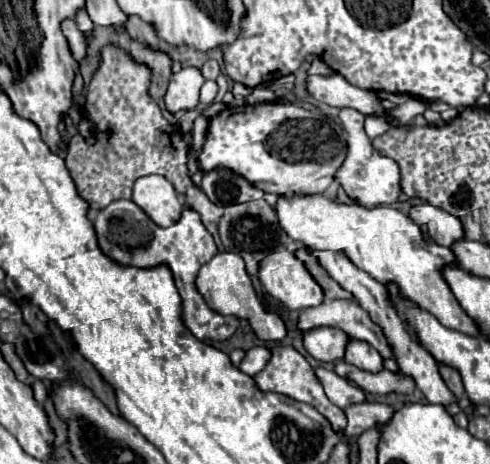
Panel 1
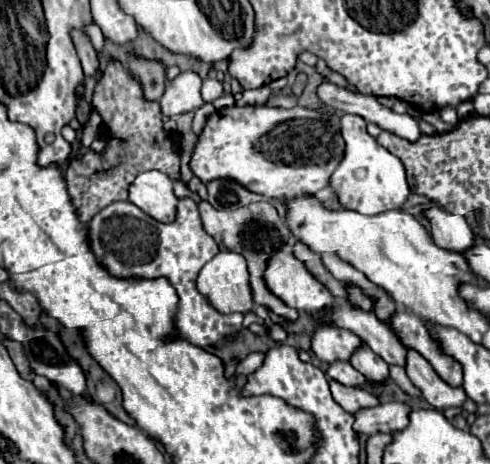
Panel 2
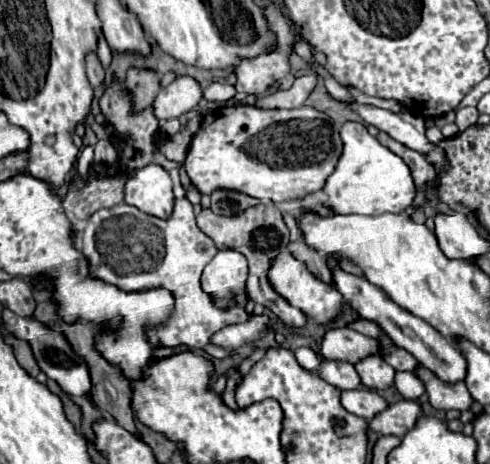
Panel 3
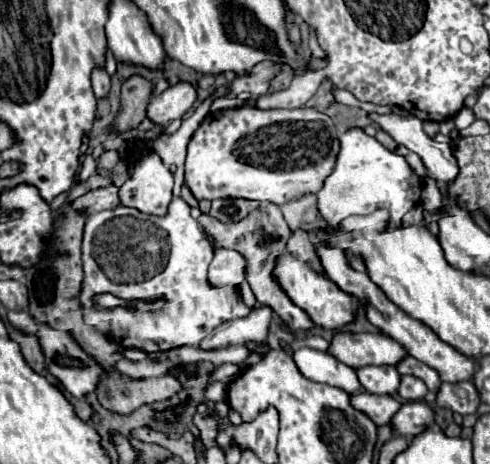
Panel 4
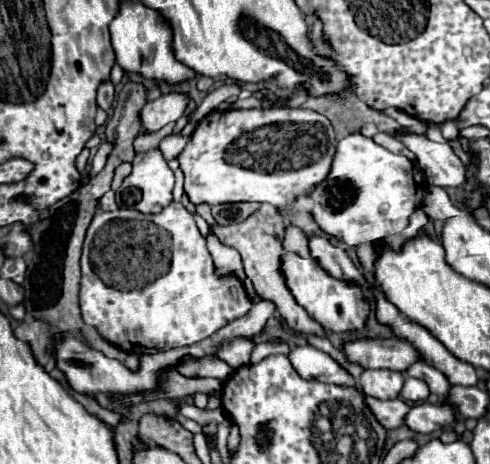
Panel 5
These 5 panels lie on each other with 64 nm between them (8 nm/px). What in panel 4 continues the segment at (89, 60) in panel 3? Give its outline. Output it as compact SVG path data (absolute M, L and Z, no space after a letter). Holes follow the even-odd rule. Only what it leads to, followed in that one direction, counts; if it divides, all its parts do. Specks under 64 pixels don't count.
M94 68L90 78L92 78L96 98L104 98L108 94L108 90L110 90L110 76L106 74L106 70L104 68Z

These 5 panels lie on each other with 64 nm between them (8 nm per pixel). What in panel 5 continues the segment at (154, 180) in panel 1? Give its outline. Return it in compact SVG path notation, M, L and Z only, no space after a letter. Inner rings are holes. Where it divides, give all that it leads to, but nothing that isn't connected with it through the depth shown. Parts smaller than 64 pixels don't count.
M150 150L146 154L136 154L132 160L132 174L116 190L116 200L120 208L134 208L142 214L158 214L172 202L174 172L168 168L168 162L160 150Z

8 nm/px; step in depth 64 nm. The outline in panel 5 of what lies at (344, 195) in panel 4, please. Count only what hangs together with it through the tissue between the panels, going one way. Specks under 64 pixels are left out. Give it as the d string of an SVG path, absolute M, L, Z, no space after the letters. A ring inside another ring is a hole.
M354 132L338 142L338 150L336 150L330 174L310 194L310 198L314 200L312 216L324 232L336 236L342 244L358 246L364 242L382 240L386 236L402 232L408 226L408 216L422 206L424 192L426 192L426 180L414 162L410 162L402 154L388 152L386 148L378 146L372 138L366 138L360 132Z

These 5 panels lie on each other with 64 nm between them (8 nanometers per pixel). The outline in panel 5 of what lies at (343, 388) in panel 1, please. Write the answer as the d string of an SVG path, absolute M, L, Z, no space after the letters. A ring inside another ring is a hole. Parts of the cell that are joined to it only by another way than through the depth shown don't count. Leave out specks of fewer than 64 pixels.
M372 396L364 398L364 404L372 410L372 414L376 416L376 420L384 426L384 428L398 428L404 424L404 412L408 412L410 404L394 398L394 400L376 400Z

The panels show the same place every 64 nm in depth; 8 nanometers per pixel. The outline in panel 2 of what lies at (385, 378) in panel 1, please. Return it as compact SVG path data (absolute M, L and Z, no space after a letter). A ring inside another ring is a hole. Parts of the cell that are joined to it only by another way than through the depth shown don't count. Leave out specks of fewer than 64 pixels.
M350 362L330 364L326 376L332 376L334 380L340 380L340 384L346 384L346 386L368 386L368 384L372 384Z

